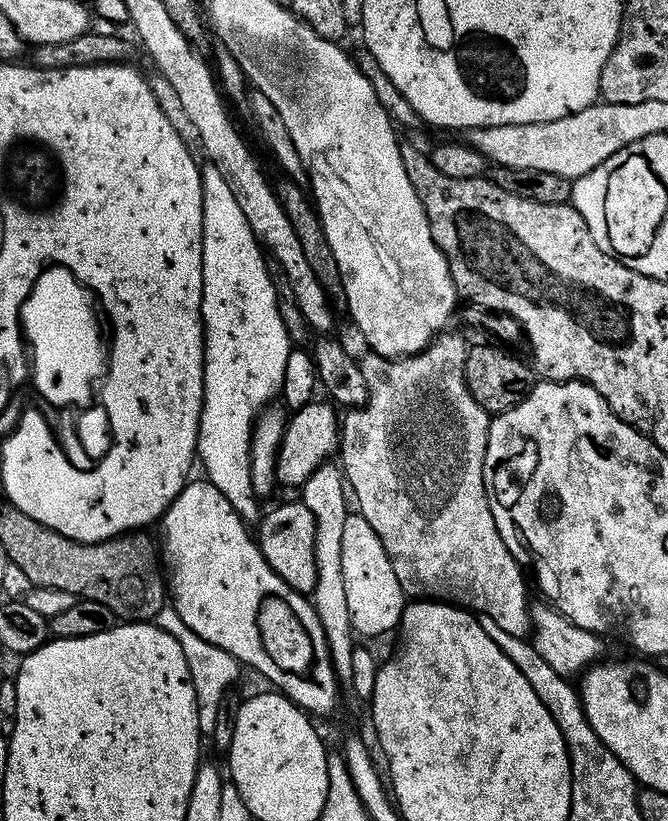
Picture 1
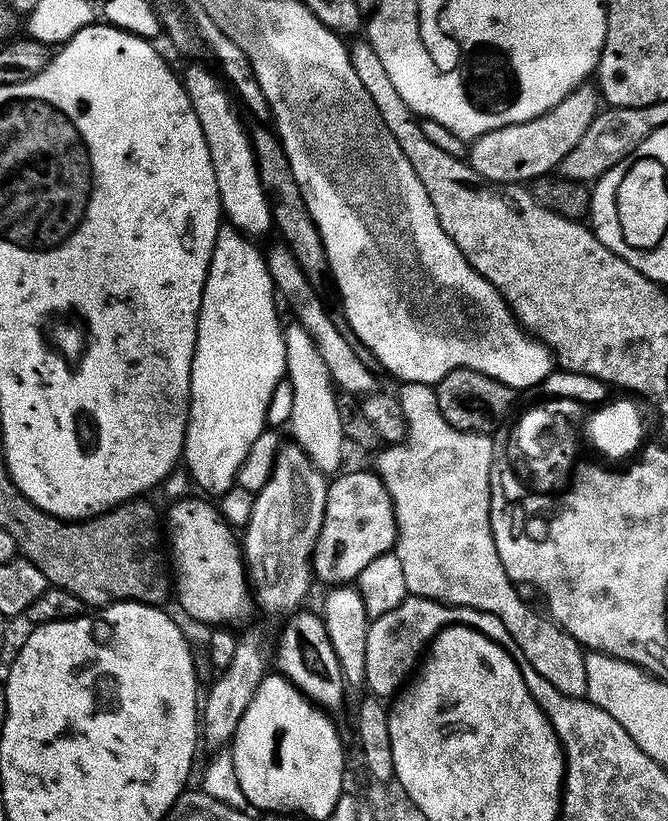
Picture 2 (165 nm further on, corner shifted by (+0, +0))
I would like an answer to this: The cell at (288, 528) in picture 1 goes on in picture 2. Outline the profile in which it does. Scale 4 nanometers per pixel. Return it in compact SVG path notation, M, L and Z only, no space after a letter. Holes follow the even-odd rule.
M341 471L328 485L326 510L322 530L316 539L316 548L312 551L312 571L315 579L324 586L344 586L355 581L356 577L382 554L393 551L396 546L396 514L390 494L375 471L347 472Z

